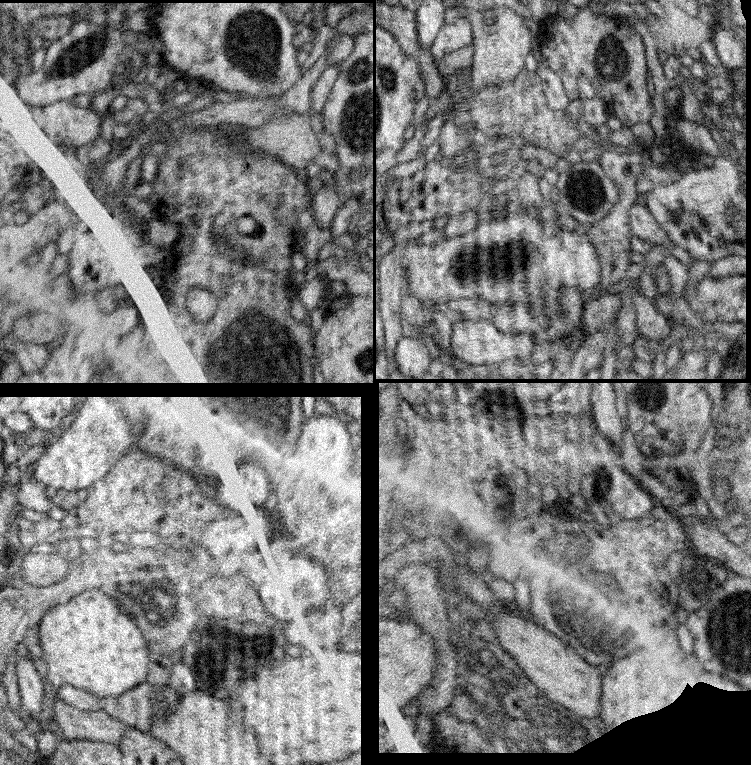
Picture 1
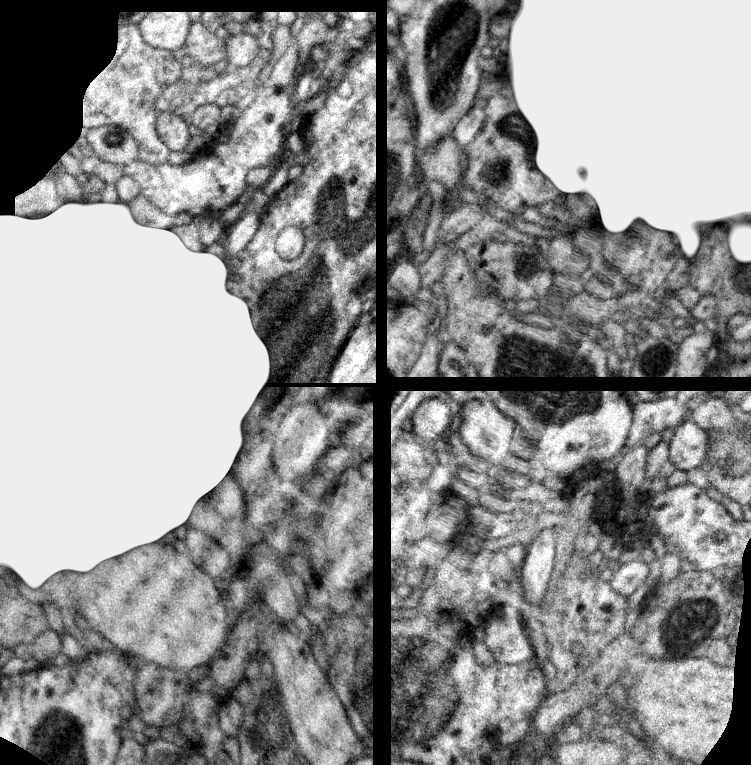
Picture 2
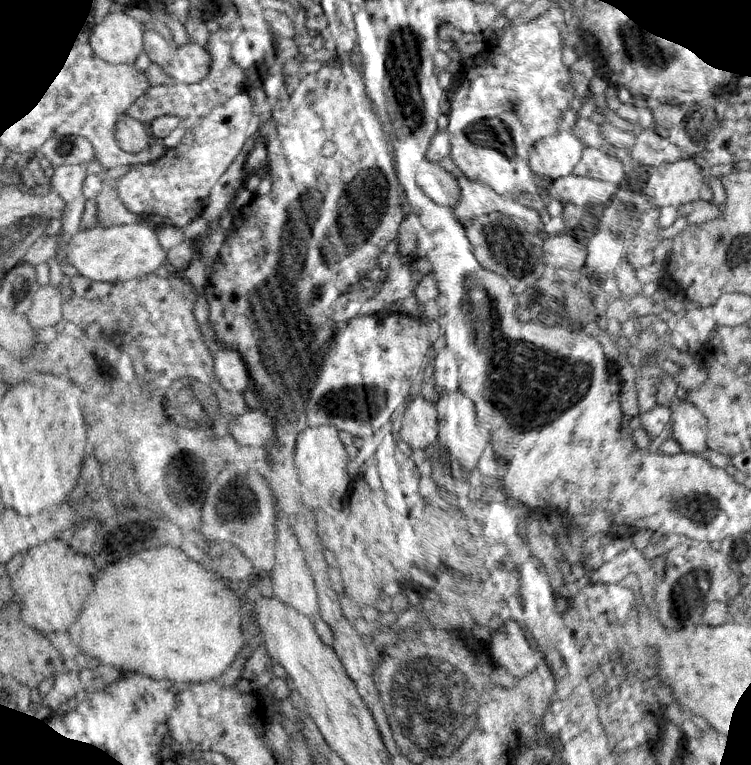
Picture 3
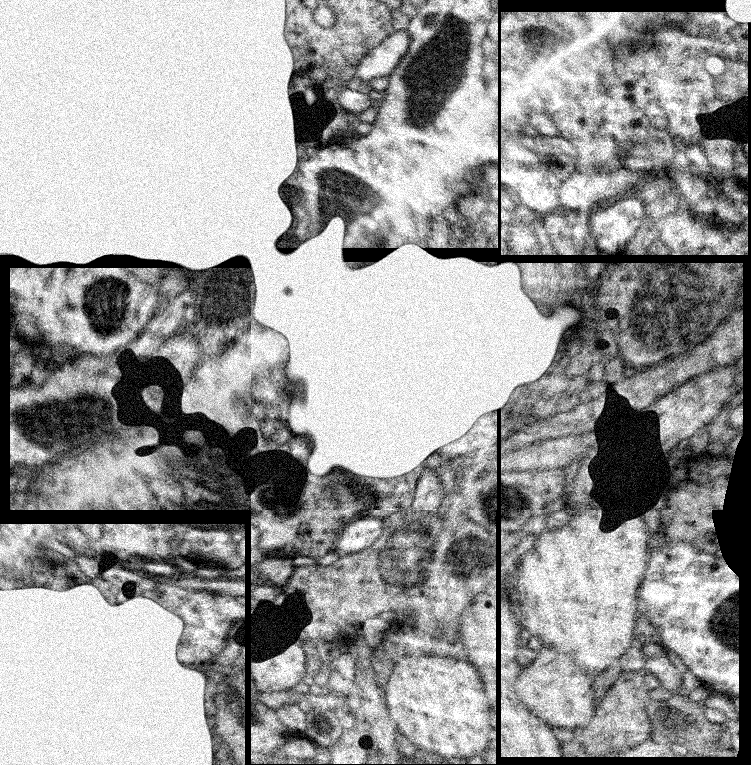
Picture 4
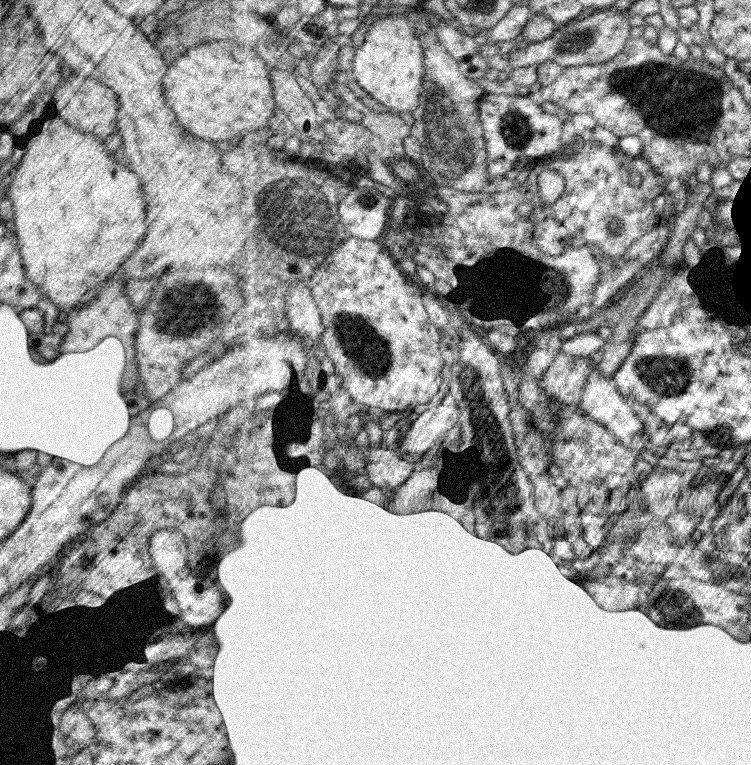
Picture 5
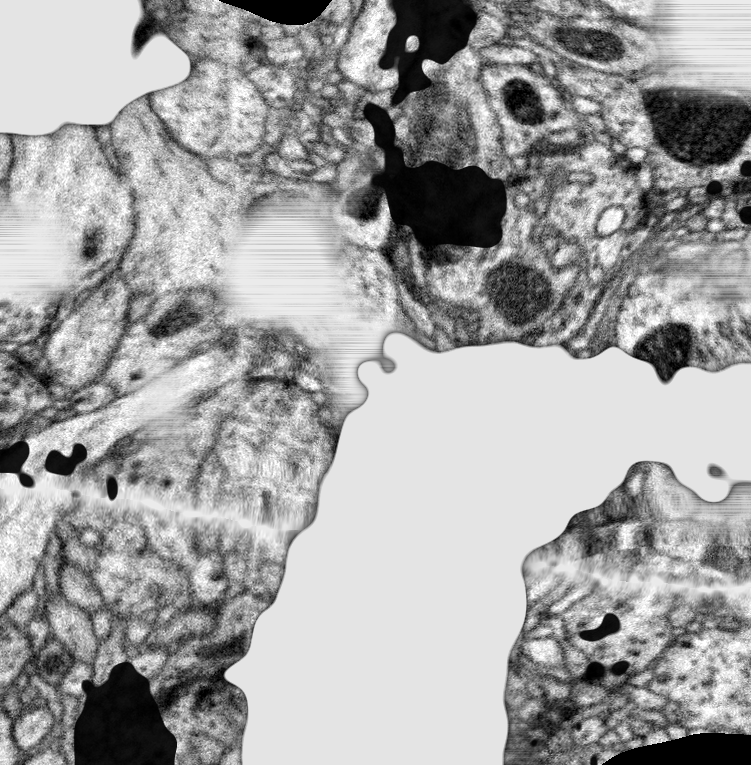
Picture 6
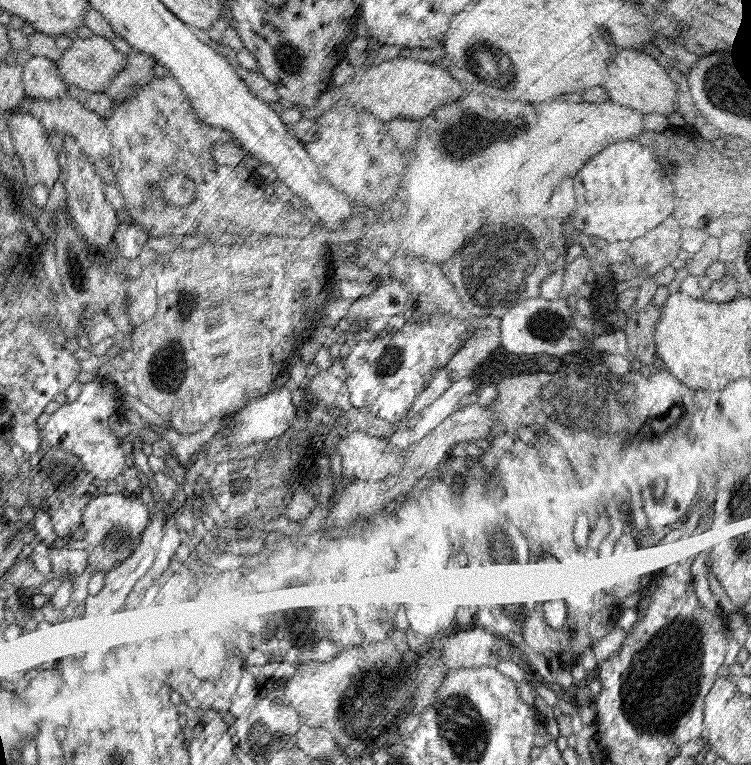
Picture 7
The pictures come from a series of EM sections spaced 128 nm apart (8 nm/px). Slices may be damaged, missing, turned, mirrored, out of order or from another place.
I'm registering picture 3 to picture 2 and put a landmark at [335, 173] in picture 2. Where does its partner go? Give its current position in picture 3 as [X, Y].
[309, 182]

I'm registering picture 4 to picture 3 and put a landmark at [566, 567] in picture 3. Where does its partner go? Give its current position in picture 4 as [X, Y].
[530, 165]

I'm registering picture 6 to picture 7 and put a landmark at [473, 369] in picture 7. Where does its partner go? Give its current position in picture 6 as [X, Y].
[407, 288]

